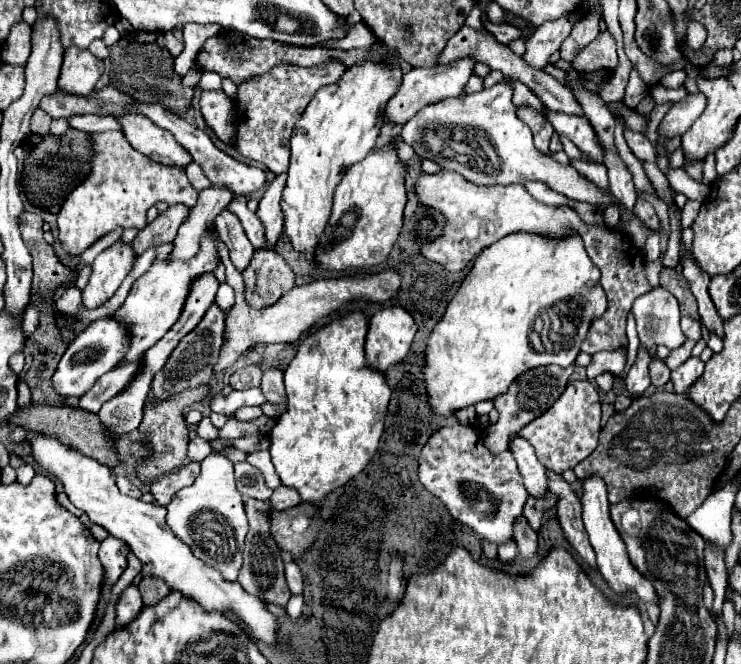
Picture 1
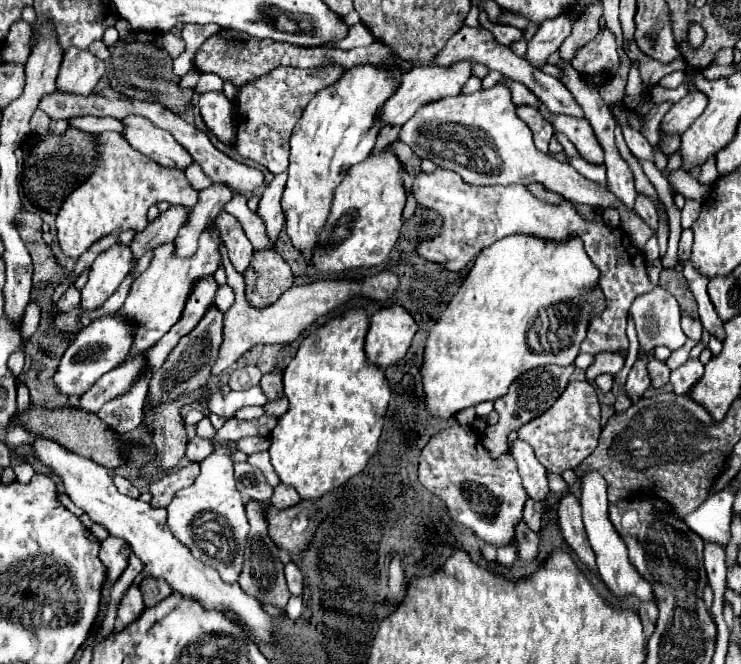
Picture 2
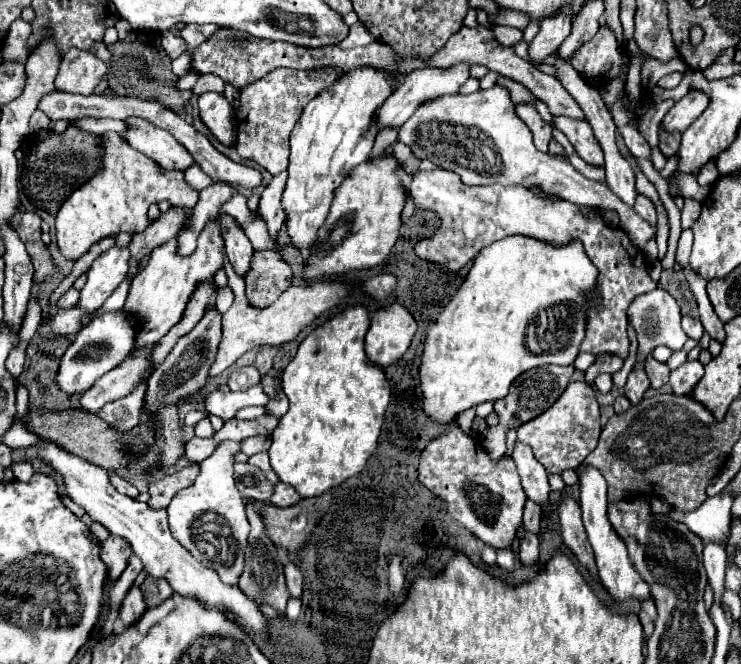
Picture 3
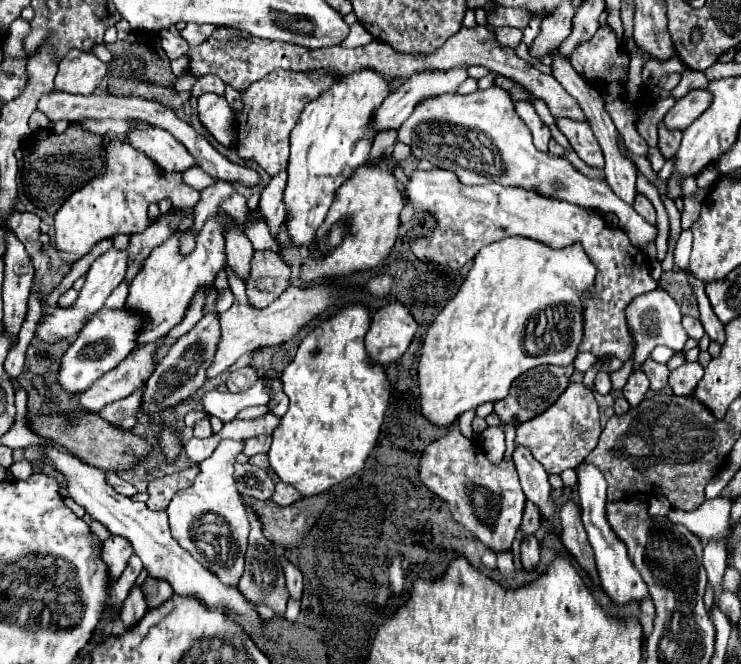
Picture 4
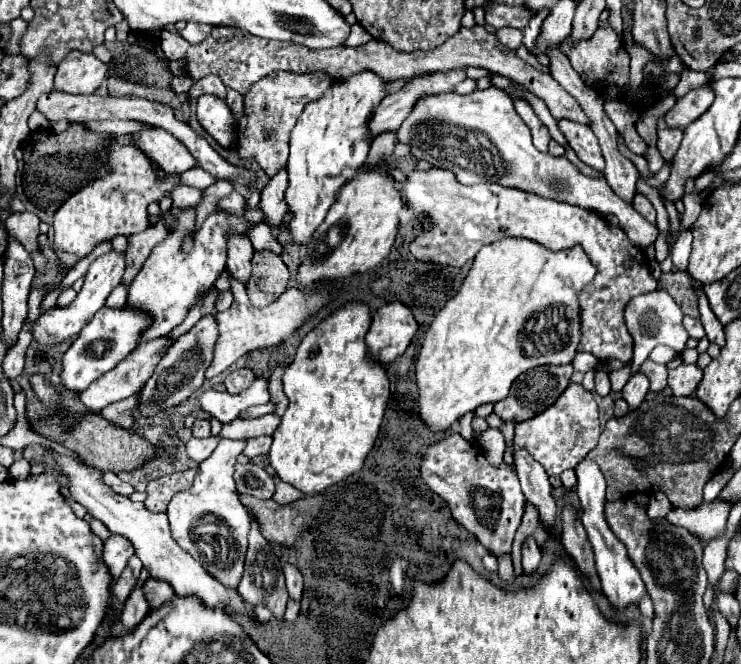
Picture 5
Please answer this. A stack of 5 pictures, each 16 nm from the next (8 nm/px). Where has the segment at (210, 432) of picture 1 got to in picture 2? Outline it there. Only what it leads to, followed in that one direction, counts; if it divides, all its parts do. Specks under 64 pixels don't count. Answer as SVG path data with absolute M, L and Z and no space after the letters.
M202 418L202 420L196 424L196 436L200 436L200 438L214 438L214 436L216 436L216 430L212 428L210 418Z

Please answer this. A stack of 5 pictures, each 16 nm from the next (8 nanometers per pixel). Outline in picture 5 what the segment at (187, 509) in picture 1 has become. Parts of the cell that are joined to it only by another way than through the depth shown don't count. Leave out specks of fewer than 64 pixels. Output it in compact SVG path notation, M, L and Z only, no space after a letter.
M220 438L210 458L206 458L200 464L192 488L178 492L166 510L174 540L196 562L200 562L212 578L220 580L220 584L232 590L238 588L242 578L244 552L248 548L248 532L250 532L250 516L238 500L232 478L236 458L244 452L244 448L246 448L246 438L240 440Z

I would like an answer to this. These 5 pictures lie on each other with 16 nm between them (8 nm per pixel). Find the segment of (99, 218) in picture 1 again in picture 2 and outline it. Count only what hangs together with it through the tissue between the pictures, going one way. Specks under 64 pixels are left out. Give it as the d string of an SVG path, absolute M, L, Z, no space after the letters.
M104 132L96 138L100 158L94 174L66 198L56 216L56 238L68 258L80 258L94 242L112 232L144 230L148 226L146 212L152 204L166 200L172 206L180 204L190 210L198 202L198 192L186 182L182 170L170 170L148 160L148 156L134 150L118 132Z

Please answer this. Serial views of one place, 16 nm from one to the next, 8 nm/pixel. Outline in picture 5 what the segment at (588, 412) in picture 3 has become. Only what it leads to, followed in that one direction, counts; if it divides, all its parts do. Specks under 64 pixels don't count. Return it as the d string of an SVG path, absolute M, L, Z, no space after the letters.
M570 384L564 396L552 404L552 408L536 414L530 420L518 422L514 426L514 450L526 450L536 462L540 462L548 476L558 476L568 468L574 468L588 452L596 446L600 436L598 406L592 392L586 392L580 384Z

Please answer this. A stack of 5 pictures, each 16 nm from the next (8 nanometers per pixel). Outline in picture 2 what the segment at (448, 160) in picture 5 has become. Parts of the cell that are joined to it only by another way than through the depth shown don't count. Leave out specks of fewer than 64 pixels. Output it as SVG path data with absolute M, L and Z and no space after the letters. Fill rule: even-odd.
M502 84L492 86L490 90L478 90L468 96L446 96L446 100L434 100L432 104L424 104L420 112L416 112L402 128L398 136L404 144L408 144L418 158L428 158L436 166L444 170L452 170L462 176L466 184L542 184L546 190L562 196L574 204L588 204L598 210L616 208L620 214L620 226L636 248L644 248L652 230L644 220L636 216L636 212L624 206L606 186L600 186L582 174L578 174L568 162L560 162L550 154L540 154L532 142L530 128L516 115L516 106L510 100L510 90ZM456 112L456 114L454 114ZM480 112L488 112L478 116ZM478 116L478 118L476 118ZM450 124L460 126L464 130L438 130L438 126ZM480 140L492 146L494 154L480 154ZM490 162L490 164L486 164Z

